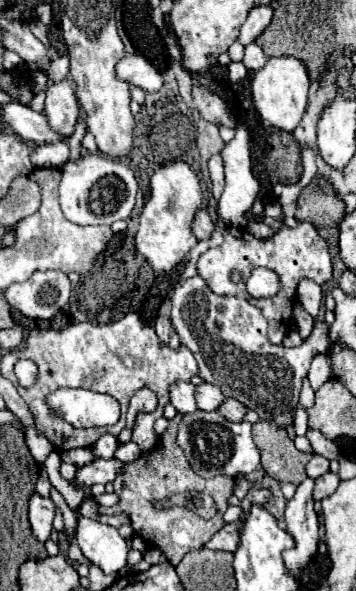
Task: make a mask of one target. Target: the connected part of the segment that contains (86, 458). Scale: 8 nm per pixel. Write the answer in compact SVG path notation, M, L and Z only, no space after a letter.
M72 448L60 453L62 462L70 462L74 466L84 466L84 464L90 464L94 460L94 454L88 450L88 448Z

